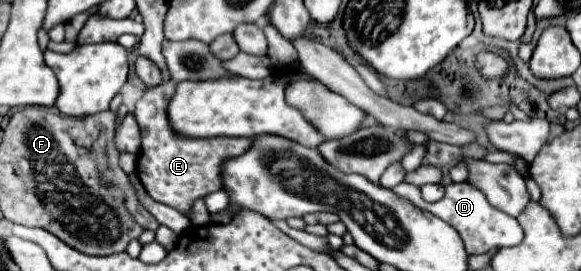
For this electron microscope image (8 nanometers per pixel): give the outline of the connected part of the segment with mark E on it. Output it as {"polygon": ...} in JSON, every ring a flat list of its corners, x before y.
{"polygon":[[160,84,156,88,148,88,144,96,138,100,134,116,142,136,142,148,136,160,136,176,140,178,144,190,166,206,176,208,186,214,194,200,204,198,222,188,222,164,230,158,242,156,250,150,252,138,186,138,172,130,168,122,168,102,174,96,176,84]]}

